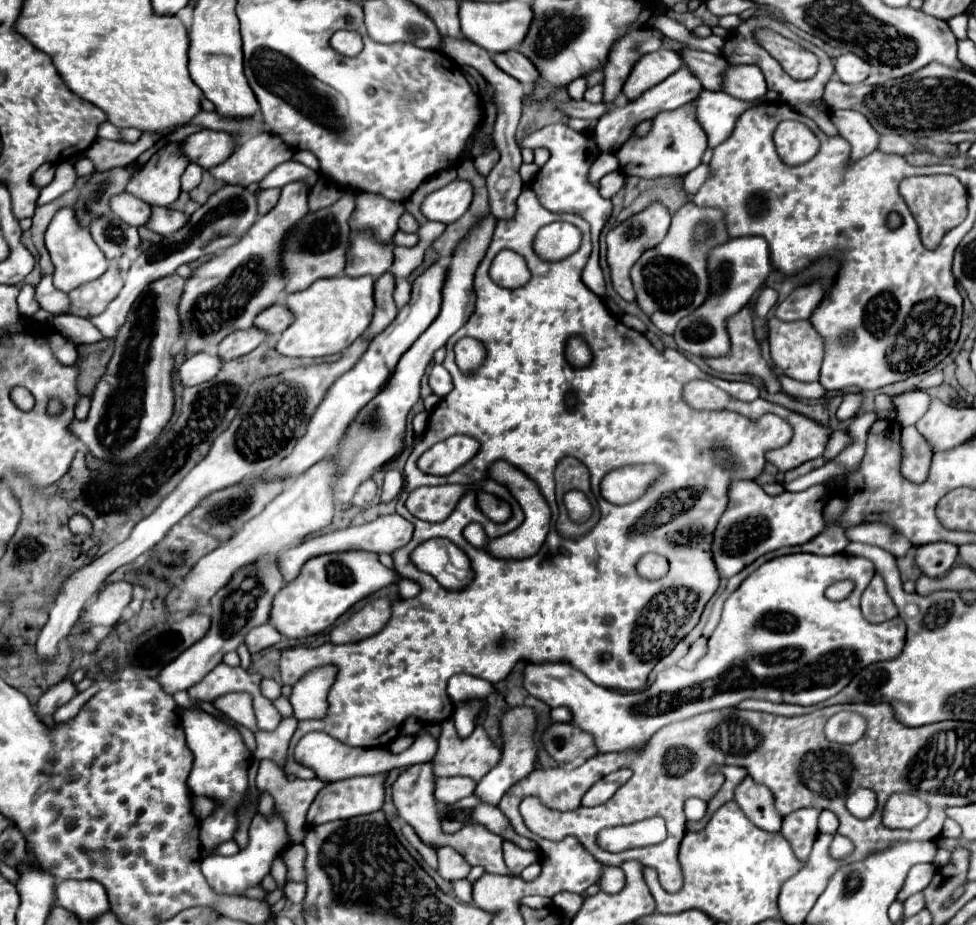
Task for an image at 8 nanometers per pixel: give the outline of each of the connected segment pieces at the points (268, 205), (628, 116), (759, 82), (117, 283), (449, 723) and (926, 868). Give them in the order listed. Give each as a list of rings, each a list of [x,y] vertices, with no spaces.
[[[280,188],[260,190],[260,192],[258,192],[258,198],[256,198],[256,200],[258,200],[258,214],[264,216],[266,212],[270,212],[270,210],[276,206],[278,198],[280,198]]]
[[[682,66],[680,70],[676,70],[674,74],[670,74],[666,80],[662,80],[660,84],[652,86],[650,90],[646,90],[638,100],[632,100],[628,102],[626,106],[622,108],[612,108],[612,112],[608,112],[606,116],[602,116],[598,120],[598,126],[594,128],[592,132],[592,138],[598,146],[600,152],[616,152],[616,148],[620,148],[620,144],[624,144],[624,140],[634,132],[634,128],[644,122],[644,120],[652,120],[656,114],[664,112],[664,110],[674,110],[674,108],[680,108],[688,102],[692,102],[698,94],[702,92],[702,84],[700,80],[696,78],[696,74]]]
[[[730,66],[724,80],[724,92],[740,100],[756,100],[766,94],[766,84],[756,66]]]
[[[110,260],[108,270],[100,278],[82,284],[72,294],[68,294],[72,300],[70,314],[72,308],[106,308],[118,296],[120,286],[124,286],[124,278],[120,276],[120,270],[114,260]]]
[[[452,718],[440,723],[441,734],[438,738],[438,749],[432,762],[433,772],[437,777],[468,776],[474,782],[478,782],[486,772],[490,772],[502,758],[500,750],[490,742],[484,726],[476,726],[474,732],[468,738],[460,738],[454,727]]]
[[[916,864],[908,874],[908,884],[904,884],[904,892],[898,894],[898,900],[906,900],[914,892],[924,890],[930,884],[934,872],[936,872],[934,864]]]

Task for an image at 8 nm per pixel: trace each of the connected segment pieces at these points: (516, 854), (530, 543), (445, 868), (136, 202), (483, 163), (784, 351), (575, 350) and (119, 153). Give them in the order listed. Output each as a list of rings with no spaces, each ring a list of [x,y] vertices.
[[[504,842],[502,848],[504,848],[506,866],[508,866],[508,870],[514,872],[514,874],[520,874],[526,866],[538,862],[538,852],[536,852],[536,850],[522,850],[522,848],[514,846],[512,842]]]
[[[496,460],[492,462],[492,466],[488,468],[488,476],[492,480],[496,480],[498,484],[506,486],[512,496],[518,500],[518,504],[522,506],[524,514],[528,516],[520,528],[516,528],[514,532],[510,532],[508,536],[502,536],[498,540],[488,540],[484,536],[484,530],[478,523],[469,524],[463,531],[465,539],[473,546],[486,546],[492,554],[496,556],[504,556],[504,558],[524,558],[524,556],[534,556],[536,550],[540,550],[546,534],[548,534],[548,526],[550,526],[550,508],[546,504],[546,498],[542,496],[542,492],[538,490],[538,486],[524,474],[520,472],[516,466],[512,466],[510,462],[504,462],[504,460]]]
[[[440,848],[438,850],[438,874],[444,880],[462,880],[470,872],[470,864],[454,850],[454,848]]]
[[[122,192],[118,196],[112,196],[110,210],[116,216],[120,216],[126,224],[134,224],[136,228],[140,228],[140,226],[144,226],[148,222],[150,206],[144,200],[136,198],[136,196],[128,194],[128,192]]]
[[[492,150],[492,152],[488,152],[488,154],[482,154],[482,156],[474,158],[474,166],[476,166],[478,174],[488,176],[488,172],[494,168],[494,164],[498,162],[498,158],[500,158],[498,150]]]
[[[810,320],[792,322],[792,330],[772,334],[772,362],[784,376],[800,382],[818,382],[824,346]]]
[[[572,336],[568,340],[568,344],[566,344],[566,360],[574,368],[584,368],[584,366],[588,366],[592,362],[592,352],[590,352],[584,338]]]
[[[144,132],[140,136],[138,142],[134,144],[124,144],[124,142],[112,142],[112,140],[102,140],[98,138],[88,150],[86,150],[86,156],[94,162],[94,166],[98,170],[110,170],[112,166],[126,166],[128,160],[136,160],[144,150],[152,148],[156,144],[156,140],[160,138],[162,134],[150,134],[150,132]]]

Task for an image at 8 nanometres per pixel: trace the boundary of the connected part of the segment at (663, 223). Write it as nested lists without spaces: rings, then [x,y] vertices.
[[[652,202],[648,208],[644,208],[642,212],[630,216],[628,220],[624,220],[622,224],[618,224],[616,228],[612,228],[606,234],[606,244],[608,244],[608,266],[610,266],[610,278],[612,278],[612,286],[614,290],[626,300],[626,302],[634,302],[636,294],[632,288],[632,280],[630,280],[630,268],[634,266],[634,262],[642,256],[642,252],[646,252],[648,248],[656,246],[658,242],[664,240],[668,228],[670,228],[670,220],[672,214],[668,212],[668,208],[662,202]]]

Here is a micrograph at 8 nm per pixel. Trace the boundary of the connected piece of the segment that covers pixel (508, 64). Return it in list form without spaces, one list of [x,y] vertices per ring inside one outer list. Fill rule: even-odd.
[[[516,50],[500,52],[500,54],[494,54],[492,60],[500,70],[504,70],[512,78],[520,80],[522,84],[534,84],[536,70],[532,68],[532,62],[528,58],[520,56],[520,52],[516,52]]]

